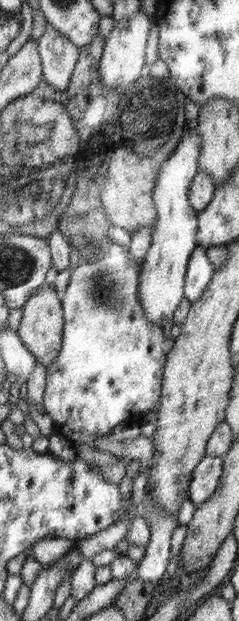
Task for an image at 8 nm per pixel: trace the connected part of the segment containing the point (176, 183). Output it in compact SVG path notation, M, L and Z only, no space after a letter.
M198 129L184 131L177 149L163 162L158 183L154 189L154 203L158 211L156 225L152 228L152 242L141 263L141 285L138 291L143 310L151 322L167 321L183 299L183 279L191 252L198 241L198 212L190 202L190 186L199 170L202 140Z

